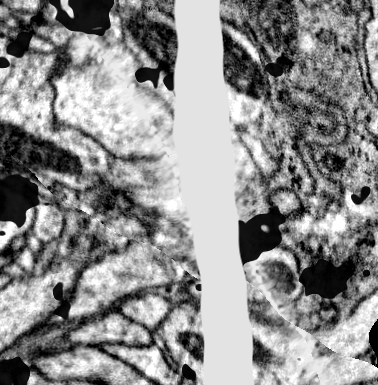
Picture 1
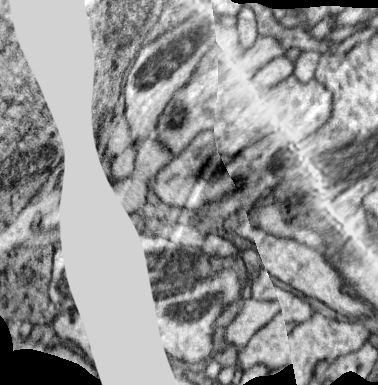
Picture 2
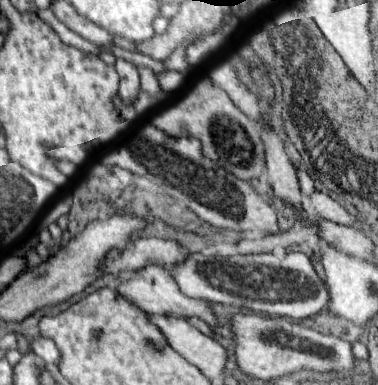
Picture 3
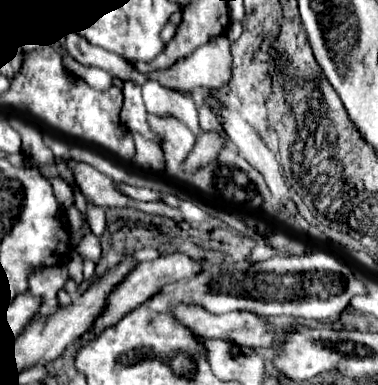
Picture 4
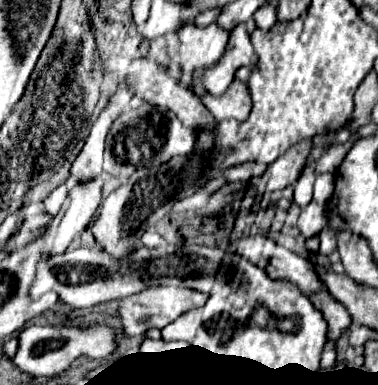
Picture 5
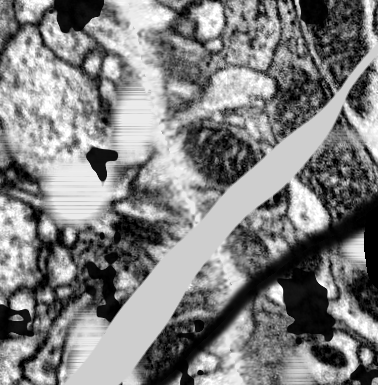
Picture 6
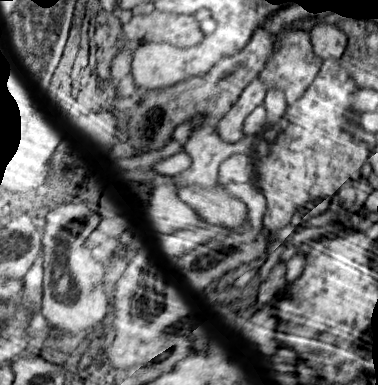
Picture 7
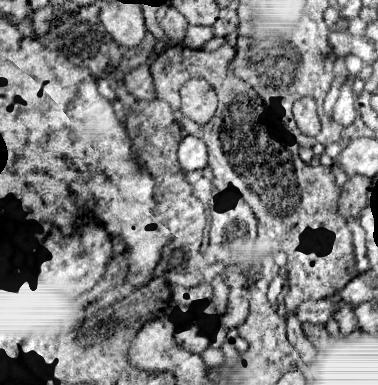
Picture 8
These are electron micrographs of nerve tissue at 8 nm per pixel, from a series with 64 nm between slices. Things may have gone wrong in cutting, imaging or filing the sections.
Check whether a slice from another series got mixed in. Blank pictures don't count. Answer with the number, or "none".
8

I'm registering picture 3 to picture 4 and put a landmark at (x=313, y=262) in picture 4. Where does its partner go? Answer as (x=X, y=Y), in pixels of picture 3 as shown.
(x=288, y=262)

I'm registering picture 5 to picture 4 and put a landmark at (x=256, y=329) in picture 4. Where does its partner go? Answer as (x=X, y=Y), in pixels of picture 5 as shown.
(x=152, y=310)

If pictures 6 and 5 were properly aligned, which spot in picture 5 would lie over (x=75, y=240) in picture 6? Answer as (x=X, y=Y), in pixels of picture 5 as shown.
(x=296, y=197)

